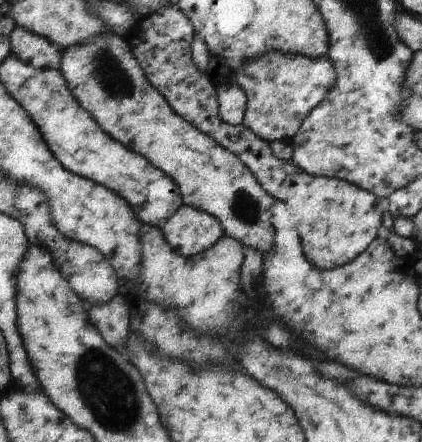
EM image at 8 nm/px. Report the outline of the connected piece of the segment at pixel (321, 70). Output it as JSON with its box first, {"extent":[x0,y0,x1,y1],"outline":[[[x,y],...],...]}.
{"extent":[234,52,335,142],"outline":[[[266,52],[261,53],[261,56],[254,56],[250,61],[246,60],[235,73],[234,83],[240,86],[246,98],[241,124],[255,136],[271,142],[291,139],[298,129],[299,122],[302,122],[306,114],[310,113],[310,110],[334,87],[335,73],[330,61],[326,61],[324,56],[310,59],[306,55],[295,53]]]}

